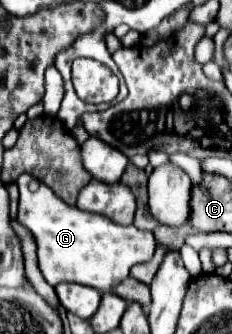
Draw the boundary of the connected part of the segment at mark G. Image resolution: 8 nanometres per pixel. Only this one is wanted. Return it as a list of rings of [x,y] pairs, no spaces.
[[[22,174],[16,184],[20,188],[16,220],[34,236],[38,268],[50,286],[76,282],[92,286],[98,292],[110,292],[112,286],[120,284],[130,274],[134,264],[142,264],[152,258],[152,232],[138,230],[136,226],[118,226],[100,214],[68,206],[46,184],[30,174]]]

